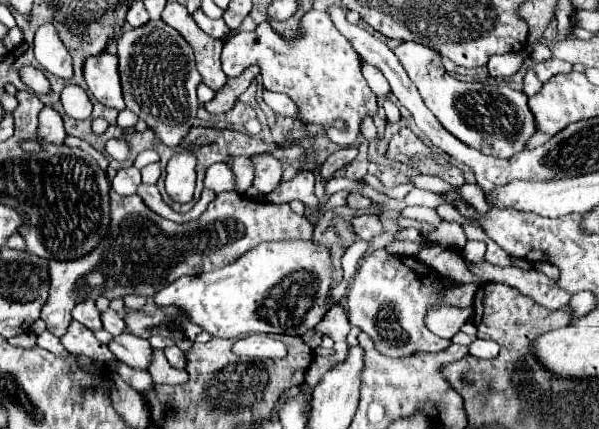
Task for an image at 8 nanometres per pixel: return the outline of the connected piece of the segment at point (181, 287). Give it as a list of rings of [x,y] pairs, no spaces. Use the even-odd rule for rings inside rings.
[[[313,240],[263,242],[225,268],[207,274],[177,278],[173,284],[157,292],[153,300],[157,306],[169,306],[169,304],[181,306],[181,310],[185,310],[187,316],[199,326],[203,326],[203,330],[209,332],[211,336],[239,338],[257,332],[303,336],[307,330],[315,328],[327,312],[325,300],[331,288],[331,272],[333,272],[333,262],[327,246],[321,246]]]

